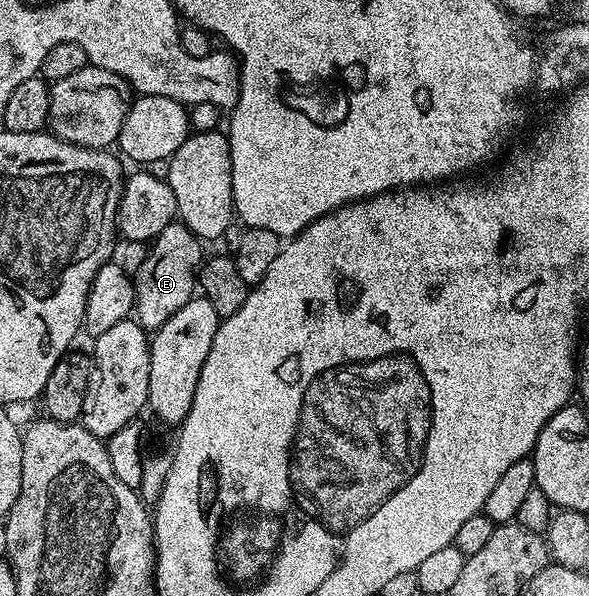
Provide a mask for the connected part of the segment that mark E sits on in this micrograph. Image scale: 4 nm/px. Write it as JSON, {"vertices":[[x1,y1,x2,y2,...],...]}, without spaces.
{"vertices":[[180,221,167,225,156,239,148,244,146,260,133,276,133,288,137,298,135,318,146,332,152,333,167,325,172,315,179,313,179,309,183,309,183,305,187,305,187,301,195,297,203,262,201,247,202,240,193,235,191,229,187,229]]}

